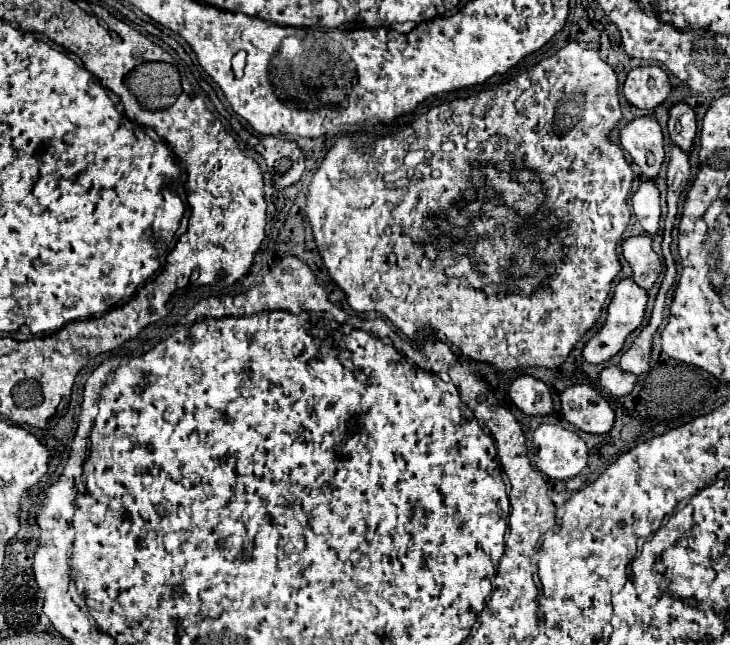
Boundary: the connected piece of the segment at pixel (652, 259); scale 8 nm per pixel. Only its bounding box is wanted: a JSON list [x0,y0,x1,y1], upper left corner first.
[623,235,661,291]

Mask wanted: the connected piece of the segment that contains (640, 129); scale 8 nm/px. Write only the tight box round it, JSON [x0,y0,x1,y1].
[621,117,665,179]

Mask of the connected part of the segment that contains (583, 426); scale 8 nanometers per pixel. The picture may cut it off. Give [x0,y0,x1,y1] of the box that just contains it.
[561,385,615,435]

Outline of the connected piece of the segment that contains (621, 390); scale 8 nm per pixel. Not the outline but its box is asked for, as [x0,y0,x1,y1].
[599,367,637,397]

